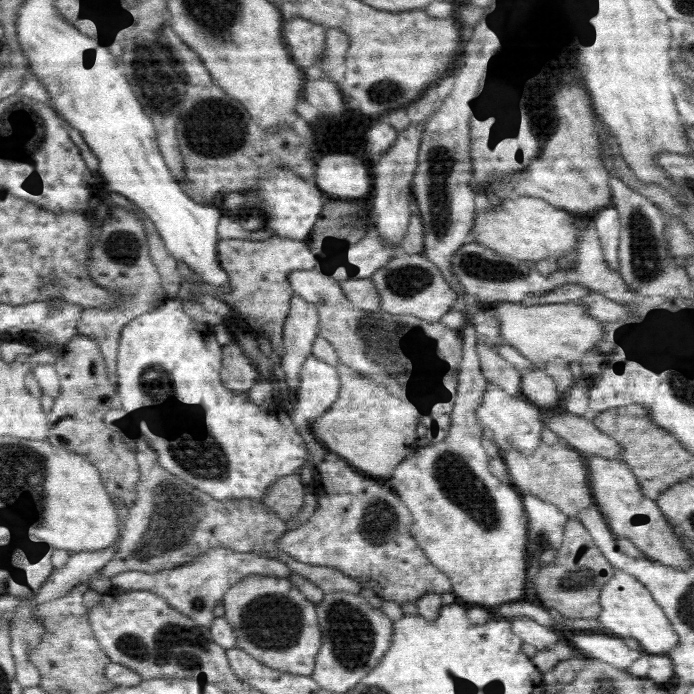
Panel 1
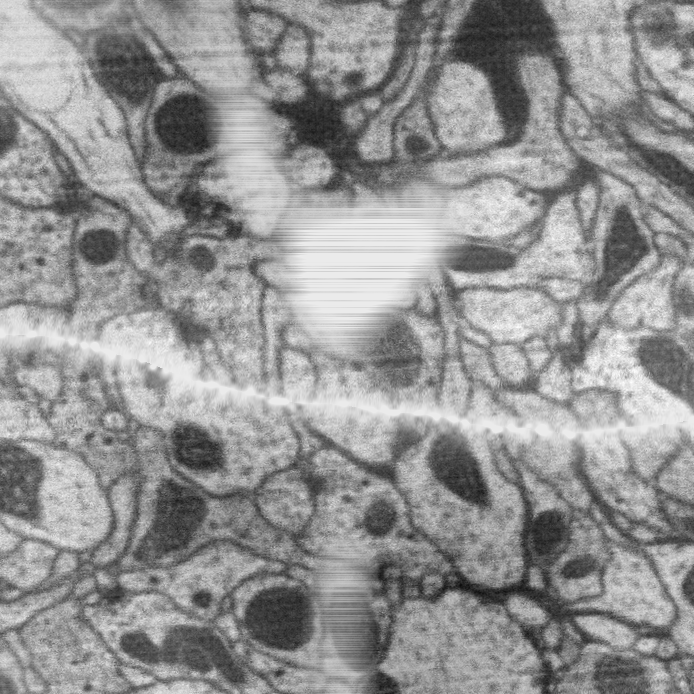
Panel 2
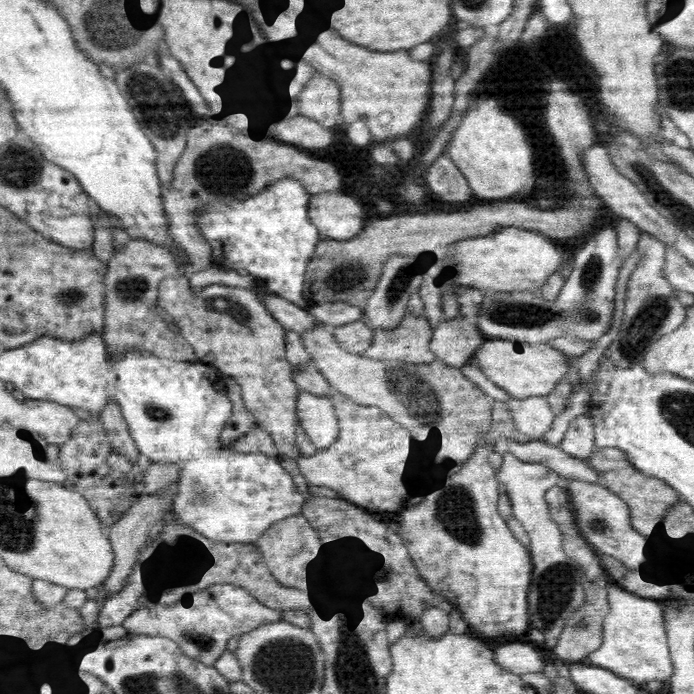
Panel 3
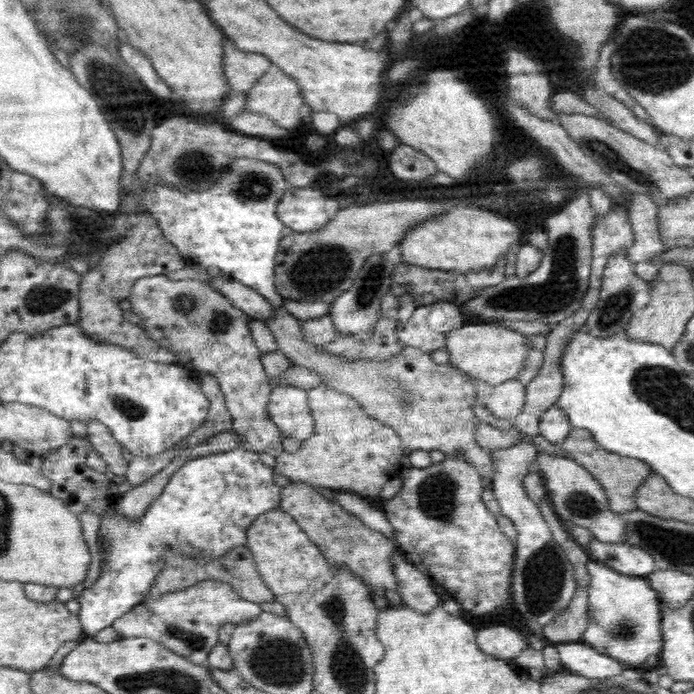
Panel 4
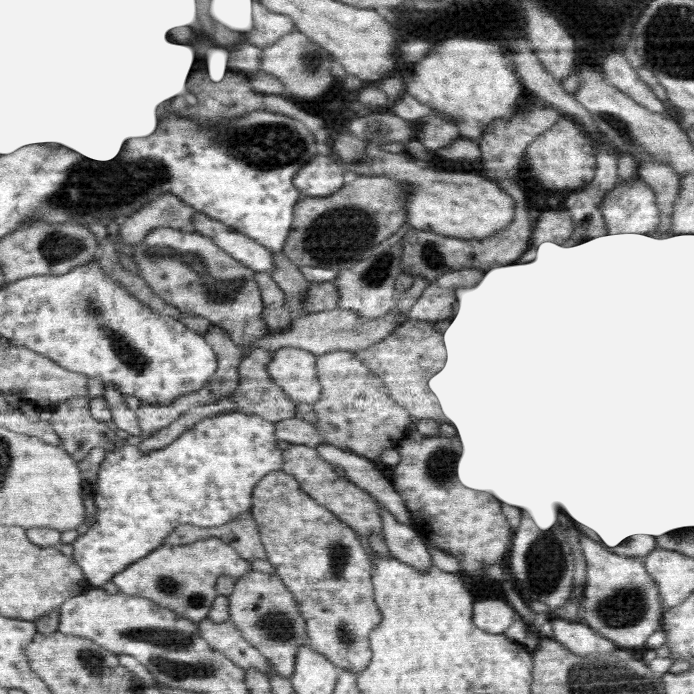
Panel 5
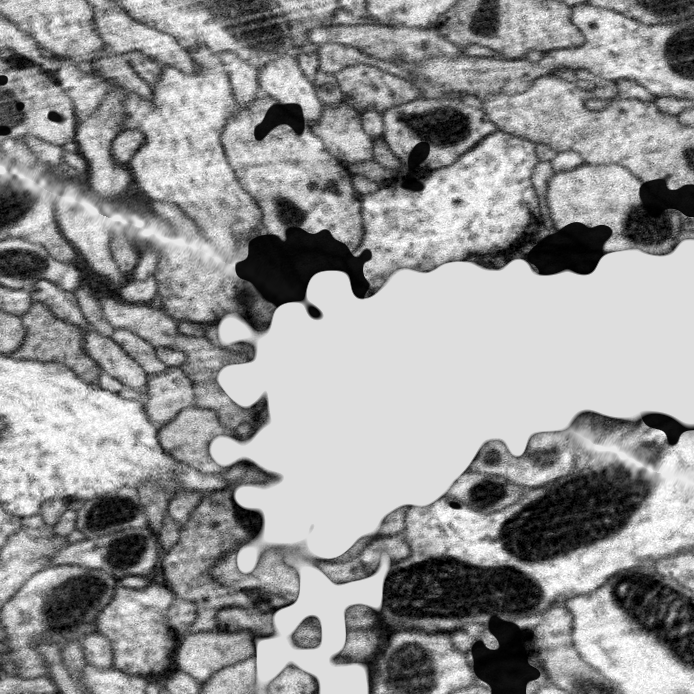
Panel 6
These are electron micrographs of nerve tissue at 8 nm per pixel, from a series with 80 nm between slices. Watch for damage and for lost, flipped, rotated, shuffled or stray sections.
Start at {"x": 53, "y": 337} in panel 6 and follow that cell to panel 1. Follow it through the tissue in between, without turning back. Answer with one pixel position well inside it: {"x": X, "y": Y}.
{"x": 654, "y": 454}

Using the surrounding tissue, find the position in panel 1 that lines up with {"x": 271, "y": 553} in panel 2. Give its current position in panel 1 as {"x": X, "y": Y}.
{"x": 266, "y": 557}

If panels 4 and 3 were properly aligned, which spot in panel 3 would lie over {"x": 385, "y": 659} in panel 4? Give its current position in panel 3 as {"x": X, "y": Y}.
{"x": 394, "y": 669}

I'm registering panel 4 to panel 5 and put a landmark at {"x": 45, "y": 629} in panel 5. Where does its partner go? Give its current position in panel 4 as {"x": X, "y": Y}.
{"x": 48, "y": 679}

